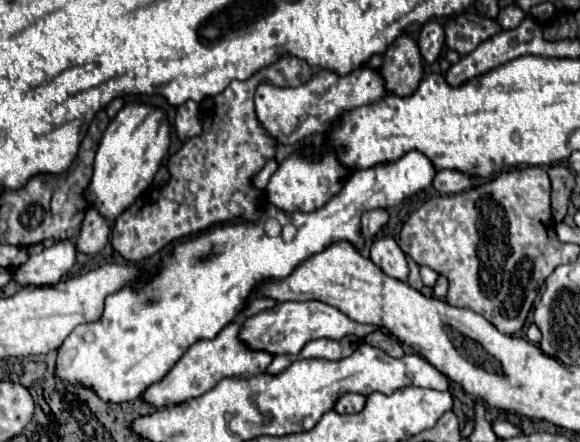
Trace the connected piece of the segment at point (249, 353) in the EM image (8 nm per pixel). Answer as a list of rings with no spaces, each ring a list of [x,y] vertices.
[[[233,322],[225,326],[217,338],[213,340],[199,340],[195,342],[183,356],[181,360],[171,368],[171,372],[157,384],[151,384],[143,392],[143,400],[147,404],[153,404],[155,408],[165,408],[165,406],[175,406],[185,400],[203,396],[207,390],[211,390],[221,378],[227,376],[257,376],[263,374],[265,368],[271,364],[273,356],[267,352],[255,352],[247,344],[239,340],[239,322]]]

